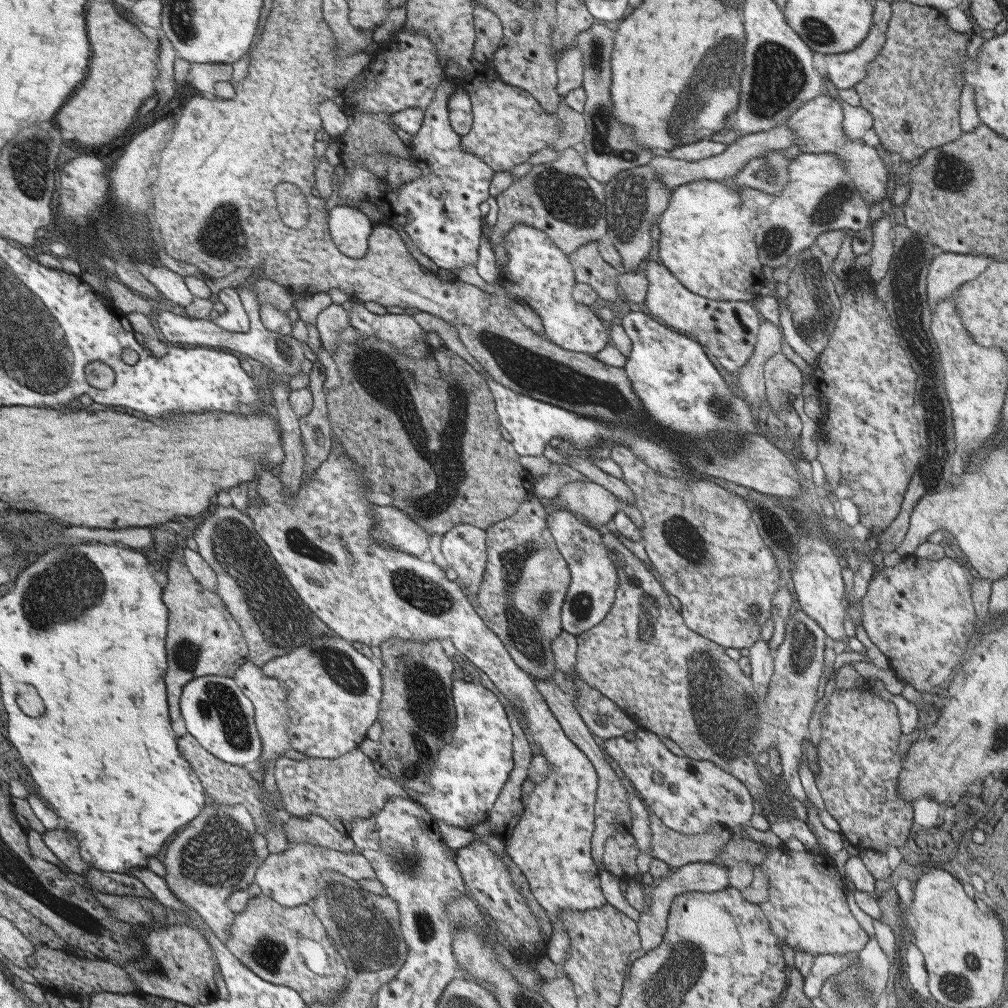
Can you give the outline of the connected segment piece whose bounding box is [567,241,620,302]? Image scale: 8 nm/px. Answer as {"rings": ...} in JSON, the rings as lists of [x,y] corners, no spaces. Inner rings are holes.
{"rings":[[[589,241],[567,254],[574,268],[576,282],[589,285],[600,299],[619,300],[619,269],[607,264],[598,253],[595,241]]]}

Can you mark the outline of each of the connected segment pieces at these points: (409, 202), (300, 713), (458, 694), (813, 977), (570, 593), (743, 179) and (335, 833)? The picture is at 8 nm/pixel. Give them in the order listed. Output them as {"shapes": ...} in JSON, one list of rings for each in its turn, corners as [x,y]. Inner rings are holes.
{"shapes":[[[[447,80],[439,83],[431,104],[423,111],[423,123],[417,135],[411,137],[407,148],[411,162],[421,169],[423,178],[413,178],[398,188],[390,188],[385,180],[381,183],[359,163],[346,169],[345,178],[337,185],[331,203],[346,202],[347,208],[357,209],[355,201],[368,202],[384,212],[381,224],[399,224],[415,246],[430,258],[438,268],[455,270],[477,262],[477,249],[481,236],[481,214],[479,204],[489,198],[489,188],[493,169],[475,154],[467,153],[461,146],[461,138],[448,122],[446,103],[455,86]]],[[[323,635],[323,637],[315,639],[311,644],[304,644],[299,648],[290,649],[287,654],[270,660],[270,662],[263,665],[263,668],[270,677],[285,681],[289,687],[289,697],[287,697],[287,708],[290,708],[288,731],[290,732],[293,750],[299,751],[307,757],[333,759],[347,755],[348,752],[357,748],[357,744],[365,738],[367,728],[373,724],[373,720],[375,720],[375,716],[377,716],[377,704],[379,704],[379,700],[381,700],[380,670],[379,665],[373,665],[369,657],[365,657],[365,655],[359,653],[356,649],[353,649],[348,640],[341,637],[327,637],[327,635]]],[[[456,679],[452,683],[451,694],[456,718],[452,741],[445,746],[440,746],[441,750],[435,754],[437,758],[433,758],[427,765],[425,781],[431,786],[431,791],[421,793],[415,802],[422,805],[430,814],[432,823],[443,821],[448,825],[470,830],[487,819],[488,811],[494,807],[497,795],[513,768],[511,750],[513,731],[510,724],[507,724],[505,712],[499,700],[495,698],[495,694],[481,686],[479,682],[470,683]]],[[[818,954],[814,956],[813,965],[807,977],[803,977],[803,990],[805,995],[813,1000],[818,998],[819,988],[826,978],[843,971],[851,961],[857,959],[857,954]]],[[[567,510],[553,511],[547,516],[551,536],[558,544],[559,552],[570,570],[570,585],[567,588],[561,610],[562,632],[578,636],[602,623],[615,602],[618,588],[618,568],[614,566],[603,542],[603,530],[585,524],[581,518]]],[[[773,150],[761,157],[748,160],[741,172],[723,179],[722,182],[735,187],[758,188],[768,194],[778,194],[788,183],[788,164],[793,158],[787,158],[781,150]]],[[[311,815],[307,819],[289,816],[285,820],[285,829],[291,846],[305,843],[339,852],[357,851],[348,834],[341,832],[321,815]]]]}

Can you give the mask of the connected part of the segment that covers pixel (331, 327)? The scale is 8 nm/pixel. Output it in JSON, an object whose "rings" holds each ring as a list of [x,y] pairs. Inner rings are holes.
{"rings":[[[332,304],[317,319],[317,329],[324,348],[332,354],[340,347],[341,332],[350,326],[348,310],[343,306]]]}

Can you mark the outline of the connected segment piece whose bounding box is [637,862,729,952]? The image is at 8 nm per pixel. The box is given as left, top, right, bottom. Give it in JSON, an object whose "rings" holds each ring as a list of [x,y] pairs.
{"rings":[[[718,862],[689,863],[675,867],[667,876],[655,878],[655,887],[646,888],[646,903],[643,910],[637,912],[638,932],[641,940],[641,952],[654,950],[663,942],[666,932],[666,920],[671,901],[684,892],[717,892],[729,886],[727,866]]]}

